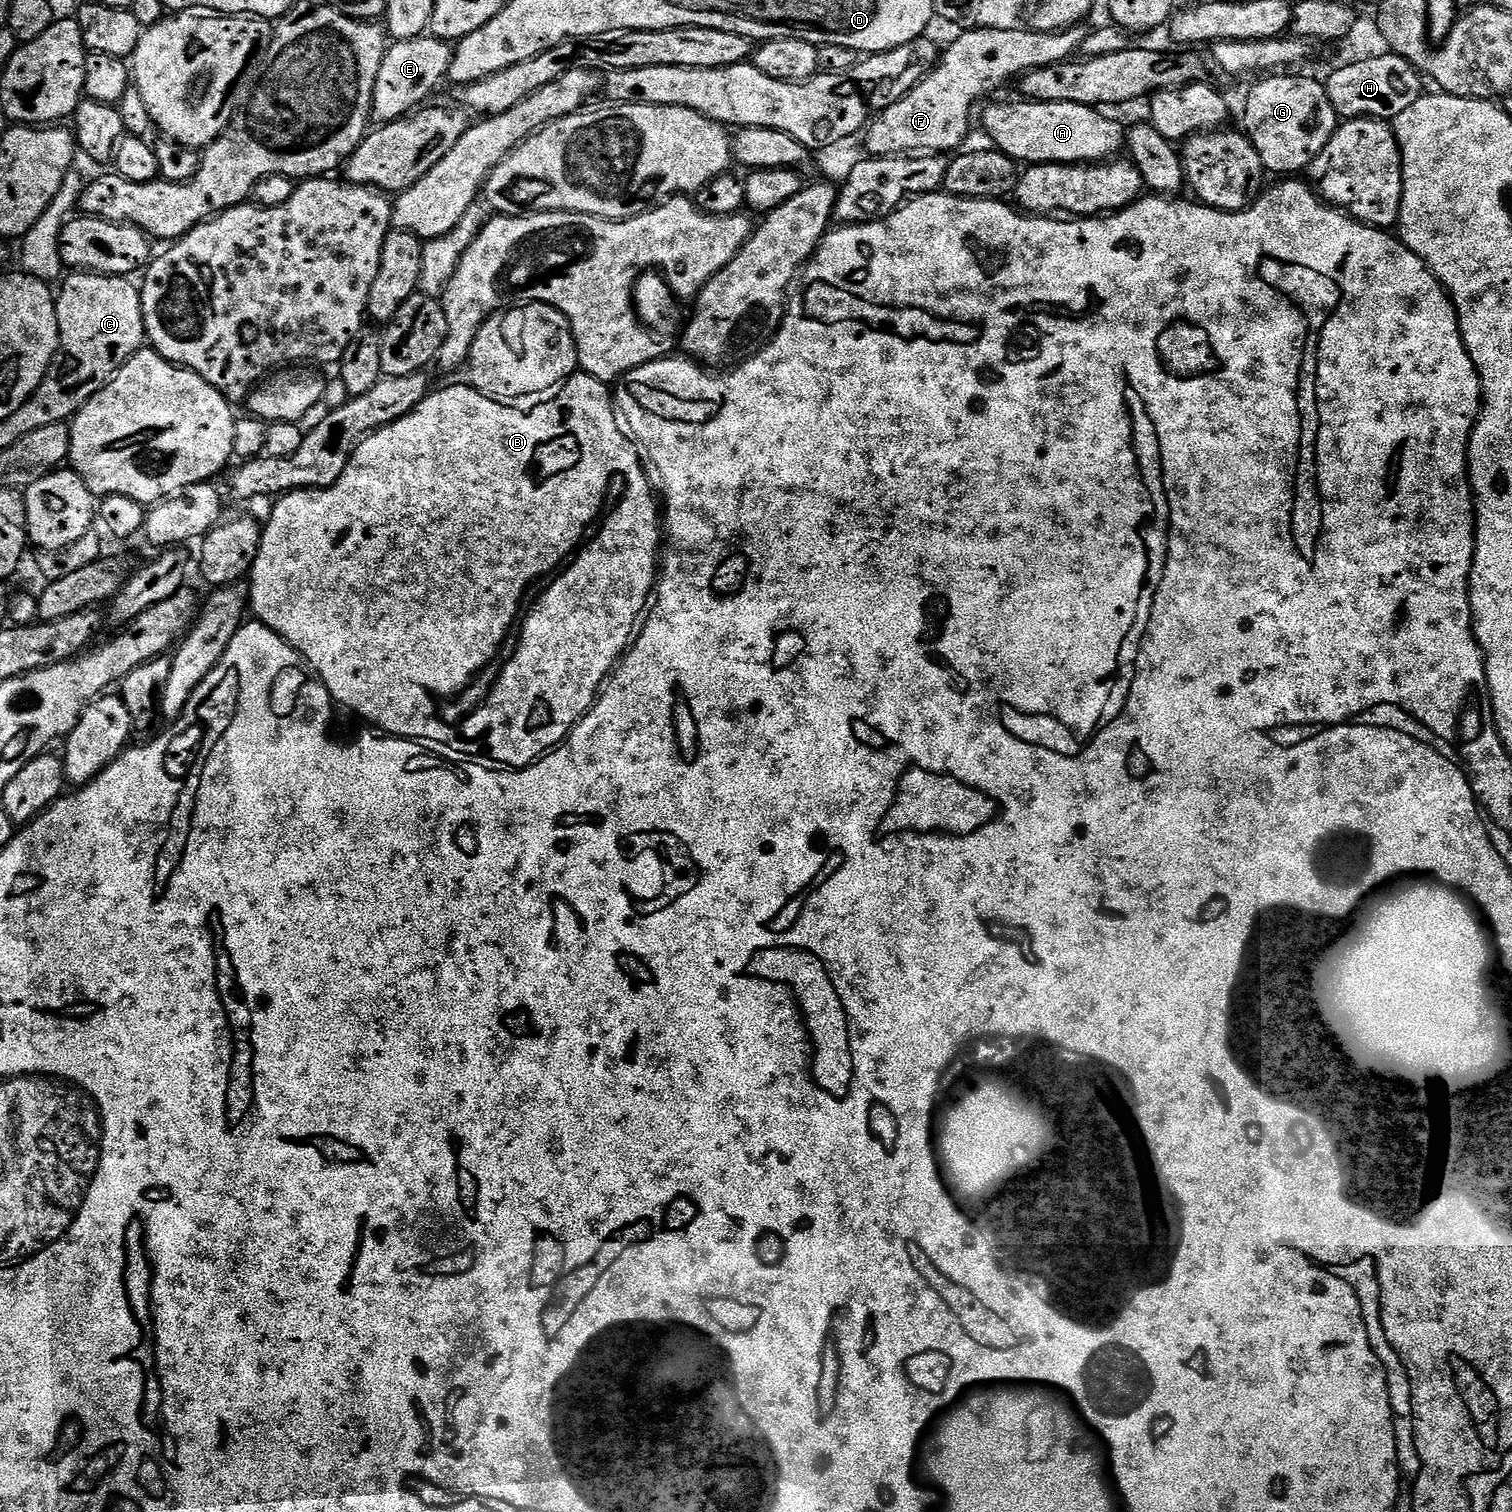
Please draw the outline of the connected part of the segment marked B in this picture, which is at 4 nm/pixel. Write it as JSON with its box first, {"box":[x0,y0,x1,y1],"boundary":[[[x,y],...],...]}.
{"box":[250,370,662,770],"boundary":[[[577,370],[555,389],[552,397],[556,397],[553,400],[541,399],[541,404],[534,405],[529,412],[523,412],[520,408],[511,408],[513,405],[508,402],[497,402],[474,387],[464,384],[463,386],[456,384],[453,388],[442,389],[441,392],[433,390],[410,414],[398,418],[398,422],[371,432],[352,451],[352,457],[346,470],[342,470],[342,478],[338,478],[338,482],[334,482],[334,486],[299,488],[296,492],[284,493],[273,503],[276,505],[273,506],[272,513],[268,516],[268,524],[266,520],[263,525],[260,533],[258,558],[250,573],[250,581],[252,580],[250,612],[251,615],[252,612],[256,615],[253,617],[259,623],[265,624],[270,630],[277,632],[293,650],[299,652],[304,658],[304,663],[312,669],[316,679],[324,683],[326,690],[332,695],[333,701],[339,707],[341,704],[342,707],[349,708],[354,715],[361,716],[368,723],[365,725],[379,730],[381,733],[397,737],[404,742],[415,742],[421,746],[431,746],[433,749],[445,748],[448,752],[457,752],[456,756],[460,758],[483,758],[493,765],[503,766],[508,770],[526,768],[529,764],[536,763],[541,756],[551,752],[557,744],[562,744],[567,740],[569,734],[572,733],[573,726],[588,713],[588,709],[600,695],[604,681],[612,675],[613,668],[620,663],[620,657],[628,651],[634,639],[634,633],[649,607],[650,597],[658,584],[658,561],[662,556],[662,508],[658,503],[657,493],[654,491],[653,481],[642,463],[641,453],[631,435],[625,431],[618,419],[613,389],[605,381]]]}

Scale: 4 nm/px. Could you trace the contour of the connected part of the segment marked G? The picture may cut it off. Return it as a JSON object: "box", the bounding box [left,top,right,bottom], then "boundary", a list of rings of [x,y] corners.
{"box":[1244,74,1338,174],"boundary":[[[1268,74],[1248,92],[1248,101],[1244,104],[1244,125],[1249,142],[1258,150],[1258,158],[1262,158],[1265,169],[1269,173],[1300,174],[1318,158],[1318,154],[1330,142],[1330,138],[1338,127],[1338,117],[1328,97],[1328,89],[1323,83],[1311,80],[1308,76],[1286,76],[1290,74]]]}

